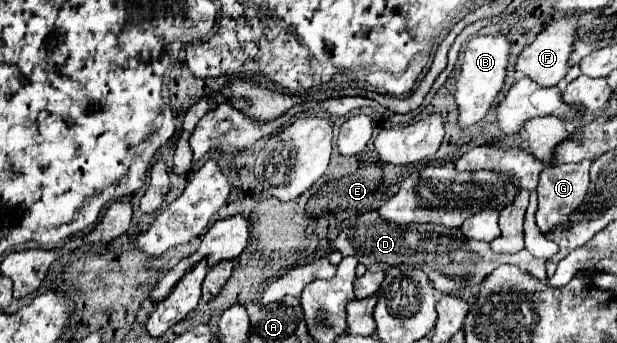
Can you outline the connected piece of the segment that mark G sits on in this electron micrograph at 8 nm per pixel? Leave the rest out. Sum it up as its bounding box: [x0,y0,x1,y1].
[535,160,589,234]

